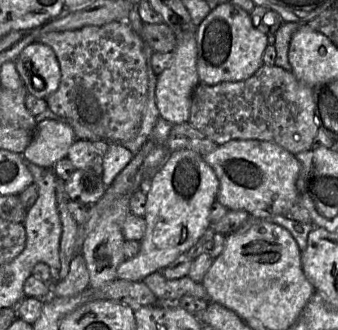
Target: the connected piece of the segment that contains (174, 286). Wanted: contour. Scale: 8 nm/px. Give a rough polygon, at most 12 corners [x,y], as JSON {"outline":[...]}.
{"outline":[[154,272],[142,281],[158,299],[184,296],[209,302],[202,283],[168,280]]}

